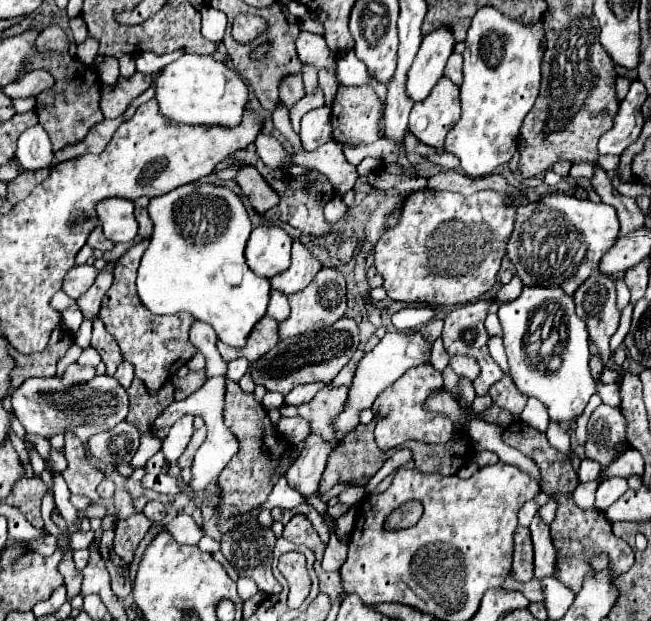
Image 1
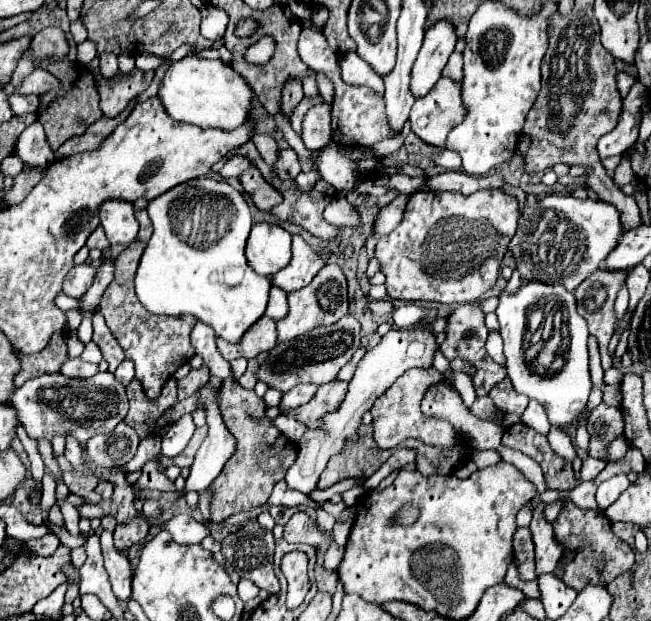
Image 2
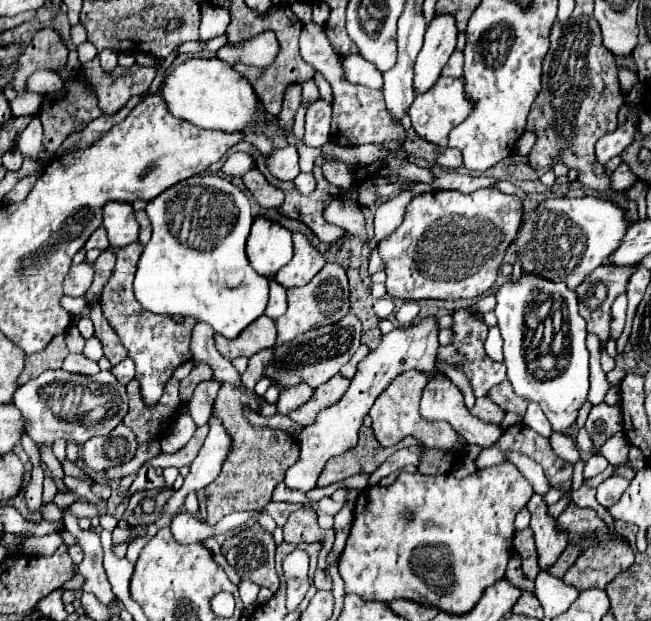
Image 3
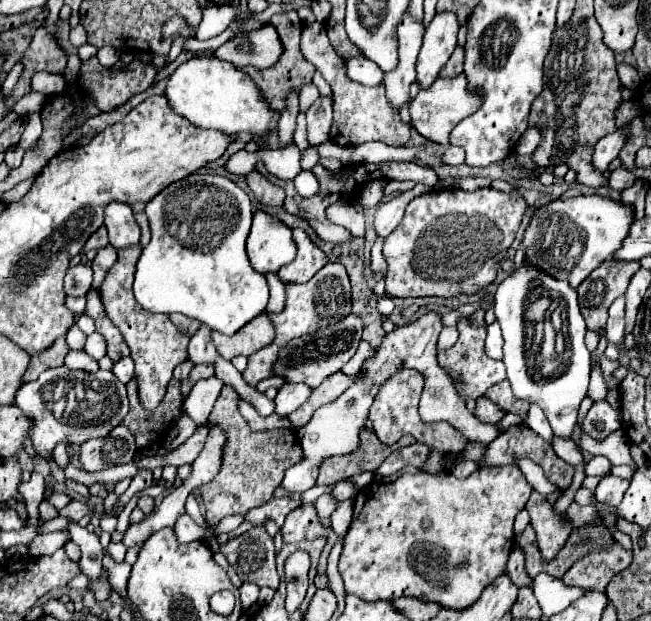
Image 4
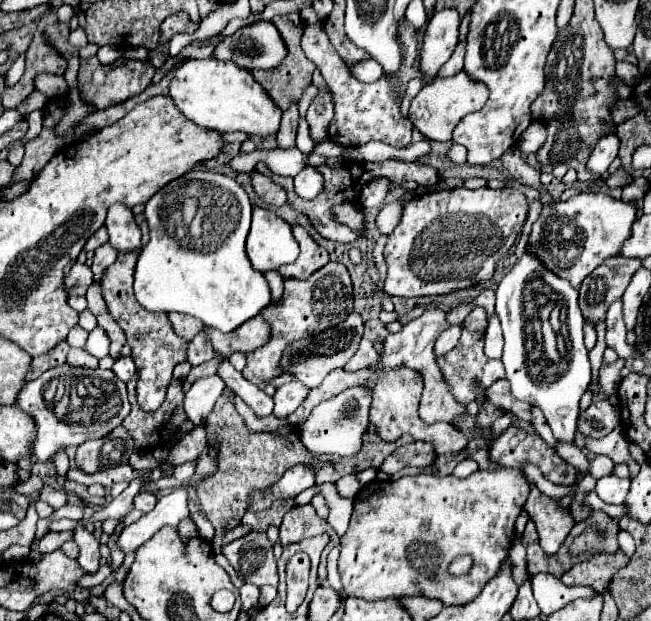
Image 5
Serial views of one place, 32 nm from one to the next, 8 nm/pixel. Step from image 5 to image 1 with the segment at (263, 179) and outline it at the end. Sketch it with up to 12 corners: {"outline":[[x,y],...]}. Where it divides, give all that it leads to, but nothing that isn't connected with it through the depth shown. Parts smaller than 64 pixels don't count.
{"outline":[[254,166],[238,172],[236,182],[258,212],[268,212],[280,196]]}

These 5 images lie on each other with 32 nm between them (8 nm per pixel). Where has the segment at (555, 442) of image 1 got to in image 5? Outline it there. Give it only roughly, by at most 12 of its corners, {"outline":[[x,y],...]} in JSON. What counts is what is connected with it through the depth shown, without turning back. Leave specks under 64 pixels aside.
{"outline":[[560,444],[556,452],[582,474],[590,474],[588,458],[574,444]]}

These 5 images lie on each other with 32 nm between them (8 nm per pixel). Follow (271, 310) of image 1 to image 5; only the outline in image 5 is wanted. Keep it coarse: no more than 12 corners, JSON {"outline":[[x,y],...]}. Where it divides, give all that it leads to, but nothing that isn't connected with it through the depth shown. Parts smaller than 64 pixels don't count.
{"outline":[[276,270],[264,272],[272,290],[272,302],[282,296],[282,276]]}

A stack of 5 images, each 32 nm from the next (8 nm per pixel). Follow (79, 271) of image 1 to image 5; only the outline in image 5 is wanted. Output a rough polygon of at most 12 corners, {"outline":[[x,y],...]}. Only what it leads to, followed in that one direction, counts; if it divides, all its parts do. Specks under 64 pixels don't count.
{"outline":[[76,262],[66,276],[66,290],[84,296],[94,278],[90,266]]}

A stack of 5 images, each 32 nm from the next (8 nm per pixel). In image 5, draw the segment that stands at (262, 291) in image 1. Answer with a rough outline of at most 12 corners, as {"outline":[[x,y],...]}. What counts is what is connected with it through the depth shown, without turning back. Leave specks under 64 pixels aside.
{"outline":[[234,178],[146,202],[134,294],[232,332],[272,300]]}

